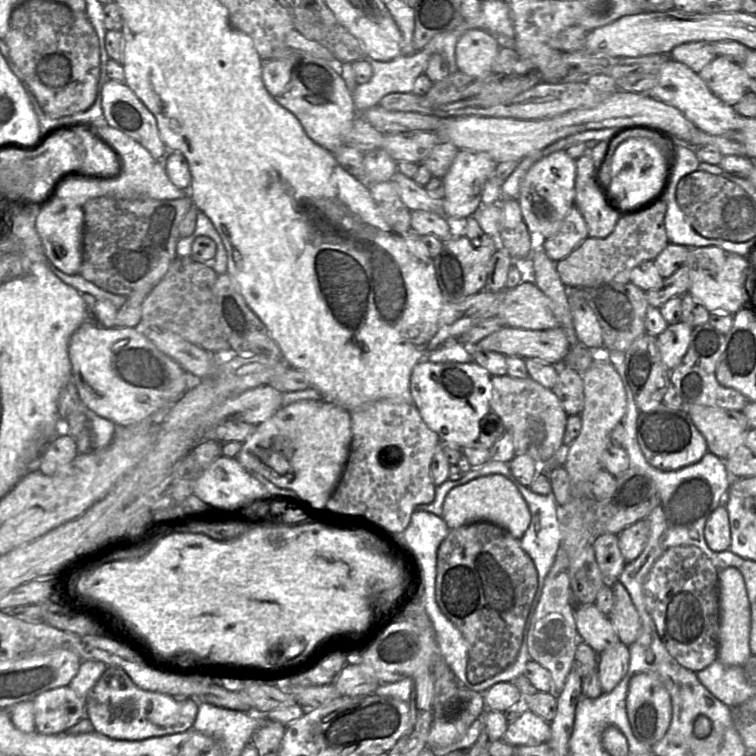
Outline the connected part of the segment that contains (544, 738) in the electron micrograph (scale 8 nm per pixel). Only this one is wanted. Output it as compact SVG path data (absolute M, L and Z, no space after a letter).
M526 709L514 722L508 724L502 739L512 746L532 746L547 743L550 735L550 724Z

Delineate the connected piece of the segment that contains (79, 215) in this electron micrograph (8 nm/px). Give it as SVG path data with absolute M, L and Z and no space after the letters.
M56 192L44 202L36 218L36 231L51 265L68 275L78 275L83 257L84 209L72 200L60 199Z

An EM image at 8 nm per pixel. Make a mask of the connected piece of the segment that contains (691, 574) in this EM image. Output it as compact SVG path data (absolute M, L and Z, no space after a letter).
M695 546L667 549L653 564L644 583L646 608L670 655L695 673L718 659L720 631L719 571Z

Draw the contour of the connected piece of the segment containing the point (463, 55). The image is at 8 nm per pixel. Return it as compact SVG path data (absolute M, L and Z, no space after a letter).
M471 29L456 43L455 58L458 70L476 78L486 78L493 73L492 67L499 52L499 42L495 36L482 29Z

